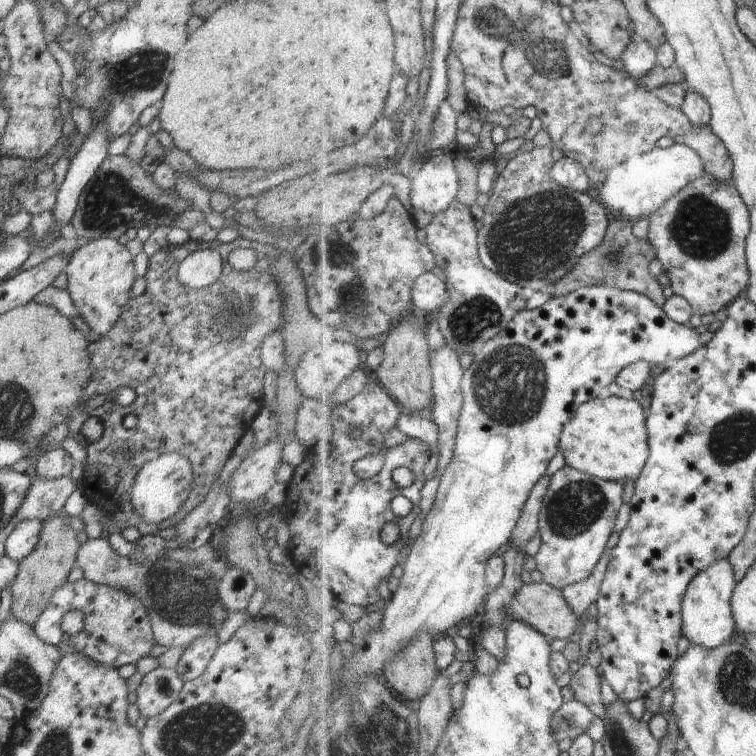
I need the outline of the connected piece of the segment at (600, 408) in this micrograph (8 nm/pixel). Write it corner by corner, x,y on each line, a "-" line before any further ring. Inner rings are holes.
618,396
601,397
584,404
563,433
561,451
567,465
581,472
606,481
637,482
651,456
651,434
644,406
638,400

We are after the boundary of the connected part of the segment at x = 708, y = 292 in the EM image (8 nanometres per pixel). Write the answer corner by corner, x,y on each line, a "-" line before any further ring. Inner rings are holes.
704,176
697,179
694,183
691,183
687,188
684,188
680,193
676,194
675,198
669,199
667,204
664,204
663,208
660,208
651,217
651,225
648,231
648,240
655,246
657,251
657,257
663,265
664,271
667,273
671,280
671,285
675,295
686,298
693,307
694,313
700,316
706,316
708,314
718,314
726,307
729,307
739,300
742,296
746,295
748,288
751,284
751,269
747,260
747,241
752,233
751,222
751,210
748,209
743,197
739,194
739,189
733,182
718,181
712,176

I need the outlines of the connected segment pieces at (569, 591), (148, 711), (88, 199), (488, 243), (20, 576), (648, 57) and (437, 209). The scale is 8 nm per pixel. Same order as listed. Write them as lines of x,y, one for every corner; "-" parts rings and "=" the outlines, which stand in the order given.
608,550
600,562
599,567
597,567
594,574
592,574
591,579
574,584
563,590
566,601
569,603
569,606
575,610
578,617
584,619
588,608
590,608
592,604
597,604
610,564
611,551
=
157,667
144,675
142,683
136,690
140,716
148,719
161,714
178,698
183,688
182,680
174,669
=
125,155
110,156
98,168
94,177
85,187
85,192
79,197
76,212
70,225
74,234
83,242
98,238
111,237
116,240
131,228
166,228
170,231
177,218
184,212
192,210
179,193
159,188
150,176
149,165
131,162
=
537,147
531,152
523,152
512,158
506,168
501,170
500,177
494,184
494,194
491,196
490,202
484,207
485,216
483,218
483,228
479,234
479,252
480,259
483,264
493,272
499,273
505,280
515,284
520,284
522,287
530,286
537,291
546,291
556,284
560,283
570,272
573,272
590,252
599,248
607,239
609,229
611,228
611,220
608,218
610,210
600,202
600,199
595,193
584,193
575,189
565,188
560,185
554,177
552,177
552,168
555,166
554,156
552,156
552,147
=
65,510
42,523
36,549
18,564
12,583
13,604
10,613
17,620
33,626
47,608
53,593
68,582
70,571
76,566
77,553
81,546
77,533
70,527
69,516
=
636,36
629,48
624,52
621,61
624,63
624,70
637,81
646,78
658,63
658,50
648,42
=
449,153
431,157
409,174
413,207
428,214
440,215
460,195
461,181
457,162

